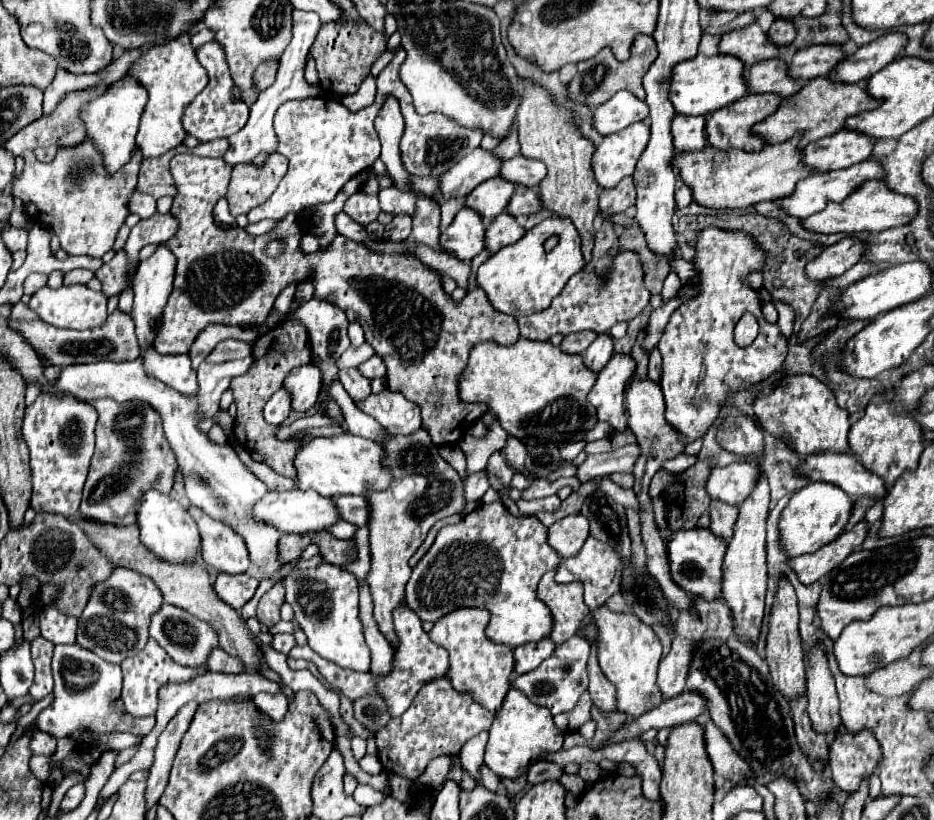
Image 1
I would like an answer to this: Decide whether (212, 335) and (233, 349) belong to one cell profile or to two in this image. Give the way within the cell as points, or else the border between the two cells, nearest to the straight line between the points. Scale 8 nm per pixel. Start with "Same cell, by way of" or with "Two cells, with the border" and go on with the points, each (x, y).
Two cells, with the border (206, 361), (207, 356), (215, 349), (215, 346), (219, 342), (223, 342), (223, 340), (235, 339), (251, 344)

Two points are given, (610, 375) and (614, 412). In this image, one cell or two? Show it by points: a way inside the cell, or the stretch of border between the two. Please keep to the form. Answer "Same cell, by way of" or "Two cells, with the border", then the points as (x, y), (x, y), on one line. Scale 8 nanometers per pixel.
Same cell, by way of (608, 392)

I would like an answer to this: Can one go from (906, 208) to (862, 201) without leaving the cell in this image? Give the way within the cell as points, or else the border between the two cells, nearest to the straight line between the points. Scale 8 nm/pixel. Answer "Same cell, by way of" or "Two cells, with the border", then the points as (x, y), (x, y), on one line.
Same cell, by way of (884, 203)

